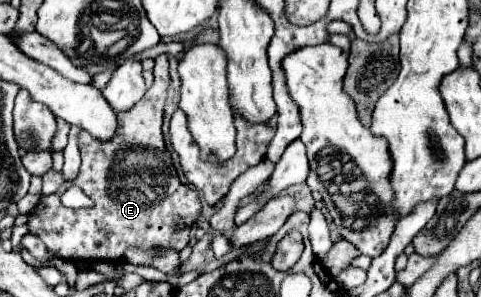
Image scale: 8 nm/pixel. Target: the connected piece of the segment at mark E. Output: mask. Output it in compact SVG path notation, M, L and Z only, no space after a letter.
M159 54L155 58L155 82L135 108L117 114L119 130L115 140L99 142L91 134L79 134L81 152L81 172L69 182L79 186L91 200L91 208L71 210L61 204L61 194L55 192L41 196L39 204L29 216L31 234L39 236L47 250L65 260L125 260L127 248L155 248L171 246L181 250L185 240L175 234L175 218L181 218L187 228L191 228L201 214L201 200L197 192L179 182L177 172L171 162L171 154L163 142L163 104L167 98L167 88L171 84L169 58Z

